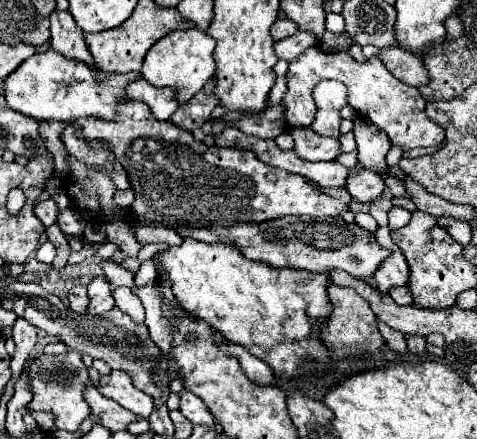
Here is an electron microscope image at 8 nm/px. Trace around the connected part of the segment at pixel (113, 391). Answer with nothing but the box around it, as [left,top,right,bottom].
[90,368,154,418]

